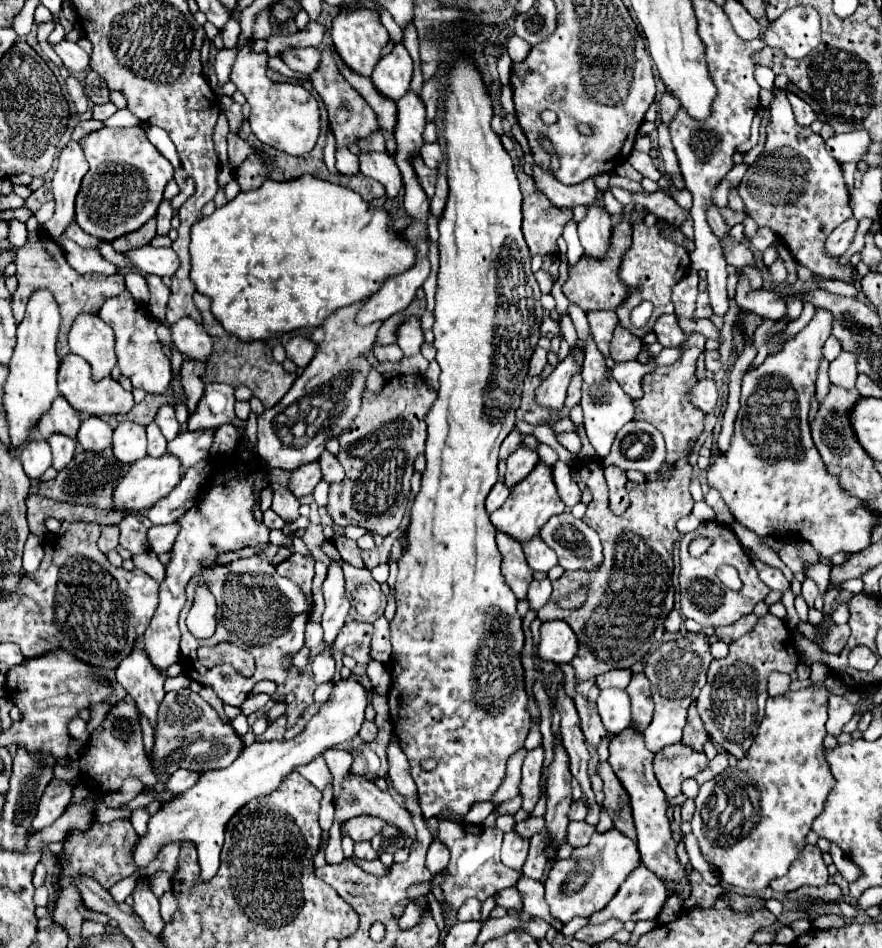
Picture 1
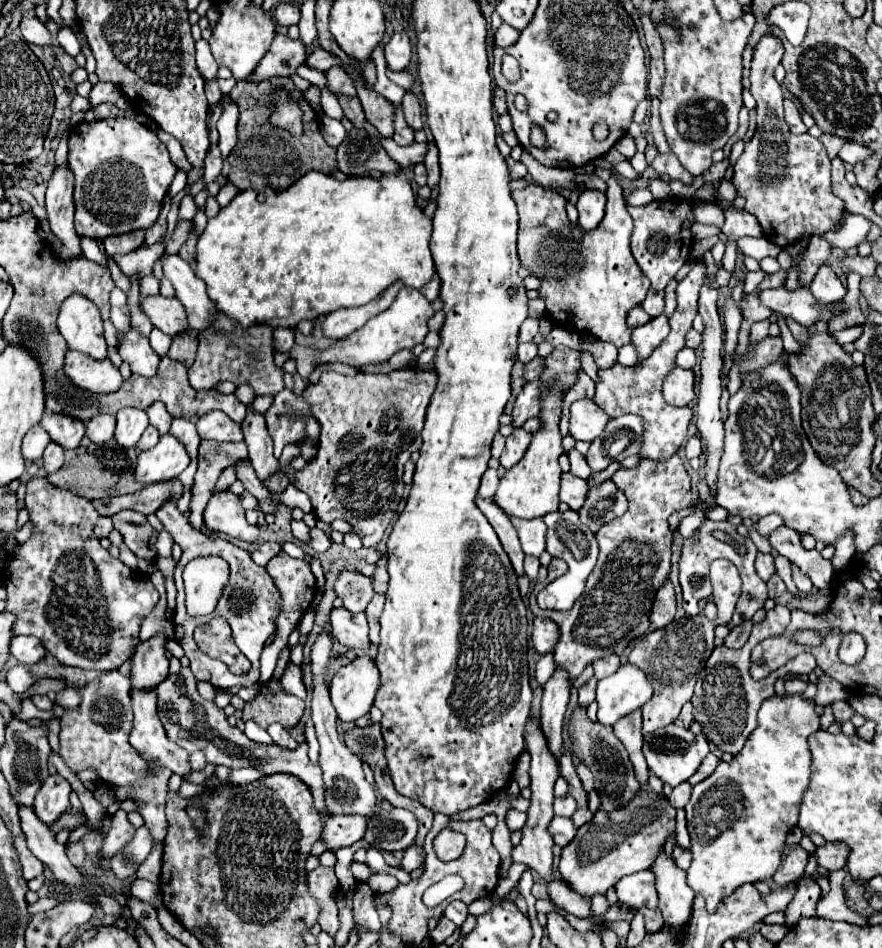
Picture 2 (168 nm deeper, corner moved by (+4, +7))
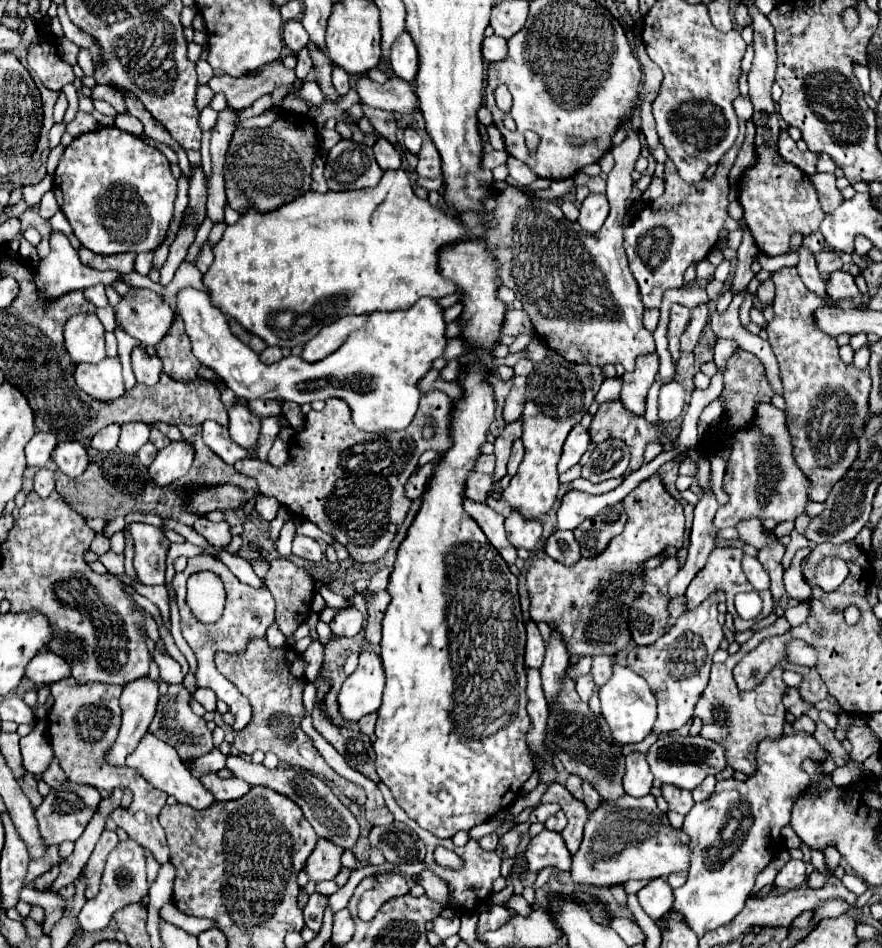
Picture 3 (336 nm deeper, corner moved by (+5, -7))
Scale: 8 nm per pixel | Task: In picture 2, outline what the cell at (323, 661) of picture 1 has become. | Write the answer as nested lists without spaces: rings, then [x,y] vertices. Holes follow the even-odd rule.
[[[322,632],[312,646],[312,670],[314,670],[314,694],[312,694],[312,722],[316,728],[316,738],[320,742],[320,768],[324,772],[324,784],[326,784],[326,804],[330,814],[362,814],[370,816],[376,810],[376,790],[372,784],[366,782],[362,772],[362,762],[358,756],[354,756],[346,744],[338,738],[336,732],[336,710],[330,702],[330,692],[324,684],[324,674],[330,660],[330,648],[332,638],[328,632]]]

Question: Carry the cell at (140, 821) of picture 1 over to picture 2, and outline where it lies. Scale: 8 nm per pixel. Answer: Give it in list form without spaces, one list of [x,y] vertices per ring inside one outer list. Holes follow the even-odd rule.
[[[124,810],[114,812],[112,814],[112,826],[108,828],[104,842],[102,842],[102,848],[100,848],[100,858],[102,860],[112,858],[116,854],[116,850],[120,850],[126,842],[130,842],[134,832],[136,832],[136,828],[128,822],[126,812]]]

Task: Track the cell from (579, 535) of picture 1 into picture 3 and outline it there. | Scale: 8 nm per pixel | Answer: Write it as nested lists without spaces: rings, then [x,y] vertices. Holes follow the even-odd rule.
[[[555,530],[545,544],[545,552],[547,556],[551,556],[553,560],[565,564],[565,566],[573,566],[581,560],[581,552],[579,552],[579,544],[573,536],[571,530]]]

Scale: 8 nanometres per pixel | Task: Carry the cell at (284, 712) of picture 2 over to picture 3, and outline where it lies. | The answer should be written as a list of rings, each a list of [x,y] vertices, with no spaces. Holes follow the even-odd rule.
[[[255,640],[247,646],[247,652],[241,656],[231,656],[225,652],[218,651],[215,654],[215,666],[217,670],[237,686],[237,690],[249,698],[251,708],[253,708],[253,718],[251,722],[235,732],[235,742],[233,746],[241,754],[253,754],[255,750],[263,752],[273,752],[279,756],[281,762],[289,766],[301,766],[307,768],[315,774],[323,774],[325,778],[333,780],[339,790],[353,802],[365,804],[367,794],[359,784],[353,784],[341,776],[335,774],[335,770],[329,768],[329,764],[323,760],[323,756],[315,750],[311,738],[307,738],[299,726],[301,716],[303,716],[303,686],[305,686],[305,660],[299,652],[295,652],[291,646],[283,650],[271,650],[267,640]]]

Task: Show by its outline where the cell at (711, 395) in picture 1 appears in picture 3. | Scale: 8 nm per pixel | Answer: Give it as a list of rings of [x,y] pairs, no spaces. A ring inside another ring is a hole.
[[[679,382],[663,384],[659,390],[659,420],[671,422],[681,416],[685,408],[685,388]]]

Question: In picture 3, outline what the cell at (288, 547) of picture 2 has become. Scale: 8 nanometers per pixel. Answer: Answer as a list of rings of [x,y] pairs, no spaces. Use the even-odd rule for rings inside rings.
[[[326,585],[322,586],[321,589],[319,589],[319,593],[321,593],[322,597],[329,607],[340,609],[347,607],[347,605],[349,604],[347,598],[334,593],[333,591],[328,589]]]

